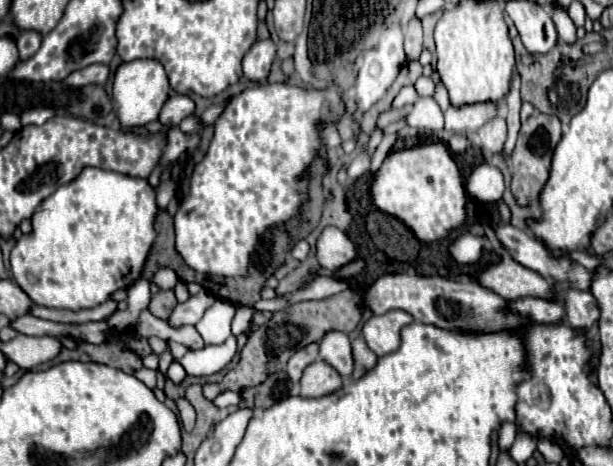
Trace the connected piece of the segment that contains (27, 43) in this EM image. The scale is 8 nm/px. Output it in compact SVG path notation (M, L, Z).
M23 31L19 37L17 37L17 47L19 47L19 57L25 61L29 57L33 57L41 45L41 39L43 35L37 33L37 31Z

